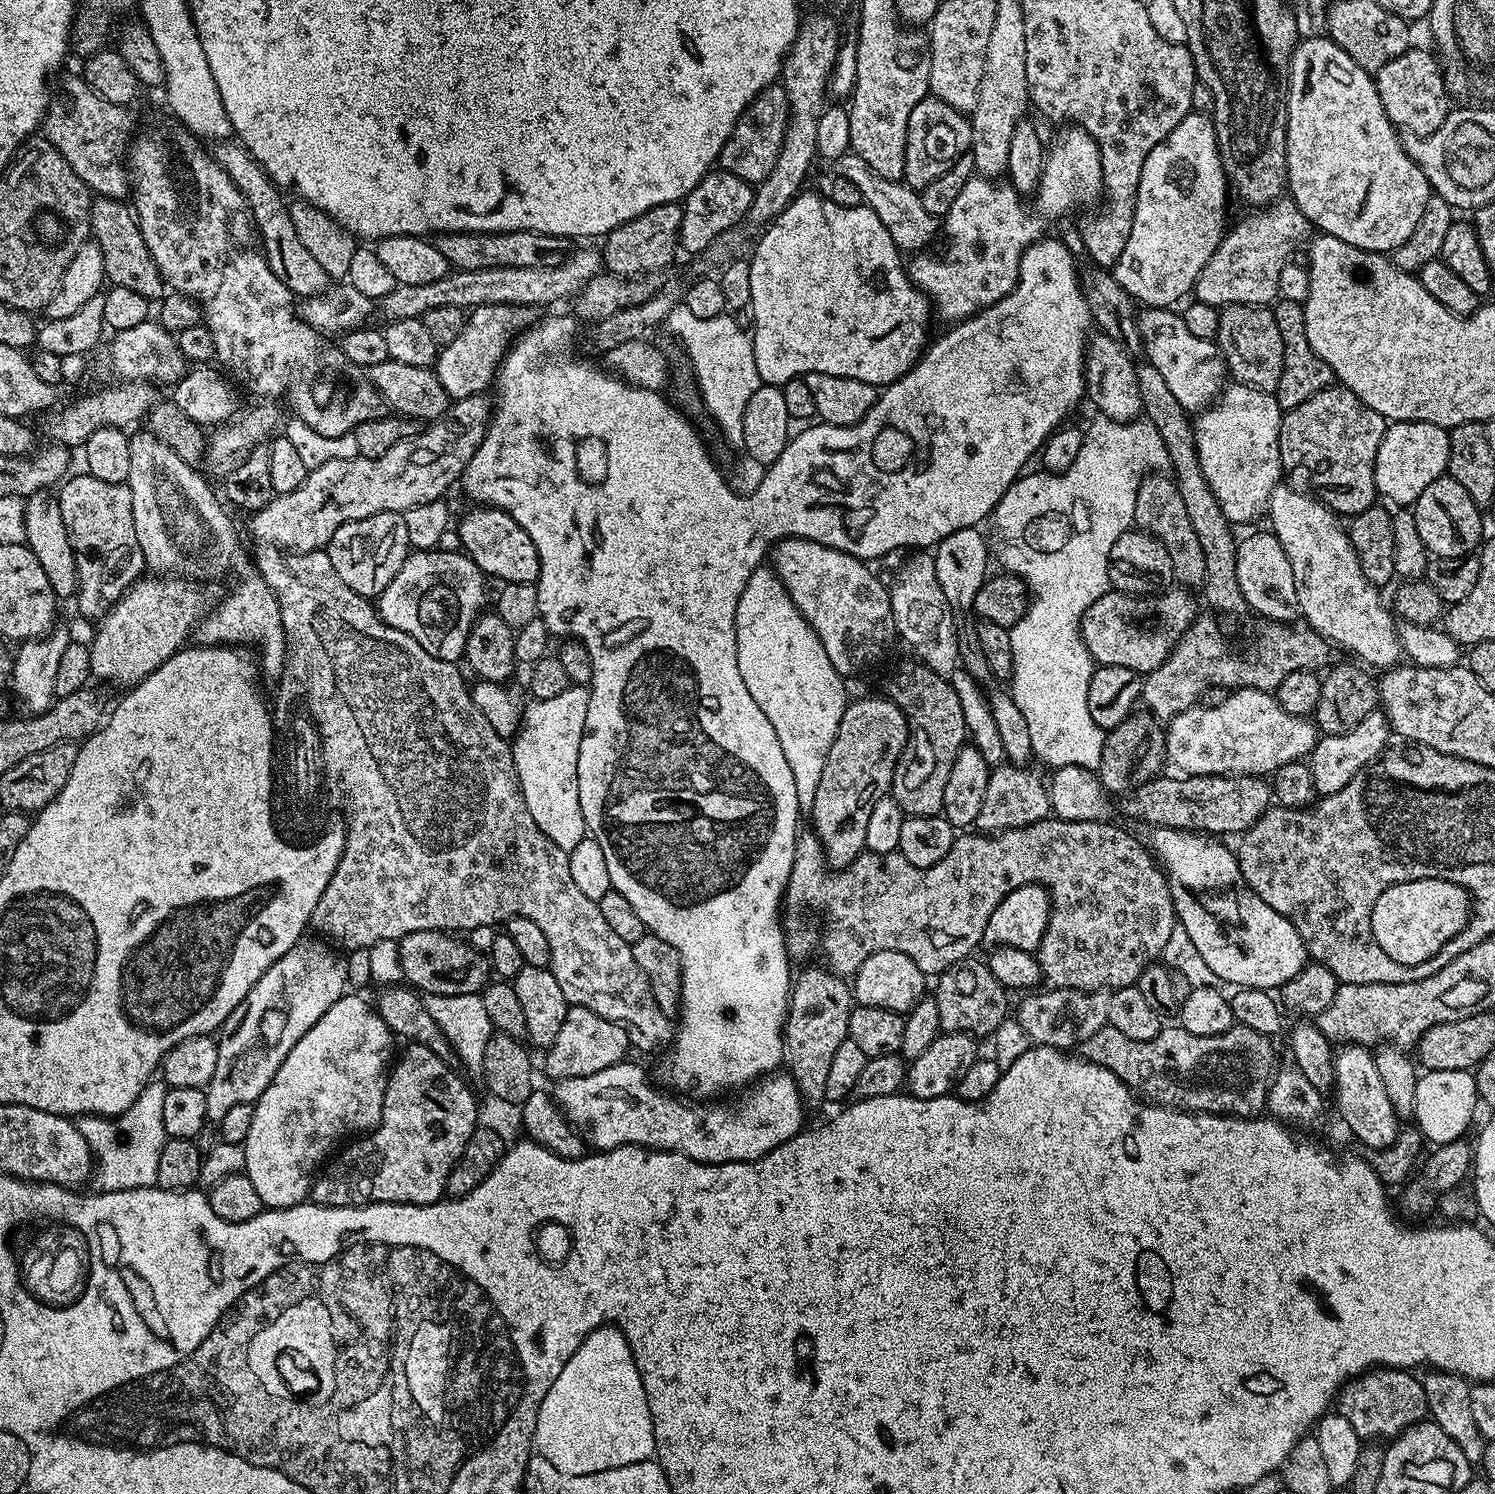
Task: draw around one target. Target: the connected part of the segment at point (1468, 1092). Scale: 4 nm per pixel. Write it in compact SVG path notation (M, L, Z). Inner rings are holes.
M1434 1070L1425 1071L1417 1079L1416 1093L1410 1101L1410 1109L1416 1115L1414 1121L1429 1145L1435 1146L1454 1142L1465 1135L1464 1131L1472 1124L1472 1115L1476 1112L1478 1097L1476 1094L1476 1078L1471 1071Z

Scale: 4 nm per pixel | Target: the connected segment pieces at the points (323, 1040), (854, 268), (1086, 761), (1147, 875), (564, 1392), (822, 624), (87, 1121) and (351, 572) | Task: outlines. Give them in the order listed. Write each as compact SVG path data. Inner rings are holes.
M351 994L341 996L338 1002L334 1002L334 1006L330 1006L330 1010L326 1010L326 1014L322 1014L322 1018L318 1018L318 1022L314 1022L314 1026L310 1026L310 1030L306 1030L306 1034L302 1034L302 1038L298 1038L294 1050L290 1050L290 1054L286 1054L282 1066L278 1066L278 1074L274 1074L270 1086L266 1086L266 1090L256 1100L250 1118L250 1134L246 1134L242 1145L244 1149L244 1167L242 1171L245 1176L250 1178L250 1183L254 1186L258 1198L262 1198L265 1209L293 1208L305 1203L312 1191L313 1173L325 1163L329 1153L341 1143L339 1140L343 1136L349 1135L348 1137L351 1137L353 1134L367 1133L369 1130L375 1129L376 1125L379 1124L382 1118L382 1106L384 1105L384 1091L388 1085L390 1061L393 1059L392 1040L394 1041L393 1033L388 1025L384 1023L384 1019L373 1011L370 1004L367 1004L364 1000L359 1000L356 996L351 996Z
M804 190L797 194L797 196L795 196L795 198L788 203L786 210L782 210L782 214L778 214L775 221L769 224L767 228L763 229L763 231L759 233L758 239L755 241L755 244L757 243L756 249L753 250L752 256L750 255L750 259L748 260L748 265L750 266L750 298L752 299L750 311L755 324L755 329L751 333L752 349L754 350L754 362L758 366L758 374L760 375L760 379L765 385L776 384L775 386L782 386L786 382L790 382L791 380L797 378L803 378L812 372L817 372L818 374L834 374L835 376L841 376L842 378L858 378L858 382L866 382L867 384L875 384L877 386L887 386L893 384L893 382L895 382L899 376L905 376L907 372L910 371L912 365L920 359L926 347L926 341L929 339L928 312L930 316L930 301L928 297L925 296L924 293L921 292L920 289L908 279L906 268L902 263L902 260L900 264L900 256L902 257L901 249L896 247L896 243L890 234L890 230L886 230L886 228L871 228L871 226L864 220L864 212L856 212L853 208L838 206L834 202L827 200L824 195L816 193L815 196L814 193L808 191L809 190Z
M1101 415L1095 419L1092 425L1084 428L1082 450L1078 450L1078 458L1065 472L1039 470L1033 476L1021 475L1006 494L1002 494L990 517L990 548L995 563L997 560L1005 573L1020 577L1031 596L1024 616L1010 629L1010 646L1014 654L1011 698L1021 710L1022 718L1026 718L1033 757L1049 764L1052 770L1066 766L1093 770L1100 767L1106 732L1090 718L1090 706L1086 706L1086 690L1090 690L1094 661L1080 637L1080 623L1089 606L1109 591L1110 546L1133 527L1140 481L1168 464L1162 438L1147 419L1137 418L1127 424L1107 420Z
M1049 818L1046 820L1039 820L1038 822L1034 822L1033 824L1027 824L1026 826L1022 826L1021 828L1011 828L1010 830L1006 830L1005 832L997 832L995 834L975 834L976 836L964 836L968 834L960 834L957 835L956 841L954 842L954 846L950 850L950 854L946 854L946 858L942 858L942 862L938 862L934 866L930 866L929 868L919 868L918 866L910 866L910 862L906 862L906 858L902 858L899 854L899 851L889 852L887 856L879 856L878 854L874 854L873 852L869 852L867 850L860 853L858 858L854 858L854 862L850 862L847 864L845 868L841 868L839 870L826 870L826 861L824 859L824 848L820 844L820 840L816 837L815 831L807 830L808 832L801 831L796 838L796 857L794 858L794 862L792 863L792 869L790 870L790 878L788 879L788 885L784 888L784 899L782 901L782 927L784 930L784 935L786 937L786 947L788 950L788 955L791 957L793 961L796 960L804 960L807 956L812 956L816 951L821 948L824 951L824 960L823 963L827 965L831 971L835 972L836 975L842 976L845 978L851 977L855 972L860 969L862 966L862 962L866 962L866 958L870 958L870 954L874 954L878 950L894 950L895 952L901 952L902 954L906 954L906 958L910 958L914 961L921 970L923 970L926 974L939 974L963 961L965 958L971 957L973 955L972 952L976 947L981 947L982 941L984 939L984 931L986 930L986 922L990 922L990 914L994 914L994 910L998 906L998 902L1002 902L1002 898L1006 898L1006 894L1010 894L1014 890L1018 890L1022 886L1026 886L1027 884L1040 884L1043 888L1047 888L1048 895L1052 897L1052 916L1048 920L1048 929L1046 930L1046 934L1044 935L1044 940L1040 943L1040 947L1038 949L1038 959L1040 962L1040 966L1043 972L1043 975L1046 977L1046 980L1049 980L1049 985L1055 986L1056 988L1075 988L1077 992L1095 992L1097 990L1115 990L1118 988L1127 988L1129 986L1135 985L1137 981L1140 979L1141 972L1144 971L1145 968L1149 967L1153 963L1152 960L1156 955L1159 954L1160 951L1163 950L1164 947L1168 944L1168 939L1172 936L1172 927L1175 929L1177 927L1178 921L1176 918L1176 907L1172 904L1172 895L1170 894L1170 890L1168 889L1168 879L1164 874L1164 869L1161 867L1159 863L1154 862L1154 856L1151 851L1146 847L1145 841L1143 839L1135 840L1134 837L1131 836L1130 833L1127 832L1124 828L1119 828L1116 825L1116 822L1101 822L1098 820L1058 820L1055 818Z
M604 1325L596 1328L582 1341L578 1350L566 1362L566 1366L562 1368L558 1378L548 1387L546 1396L540 1403L533 1436L535 1451L537 1455L546 1454L566 1474L594 1473L594 1470L604 1470L604 1468L610 1468L610 1466L620 1466L620 1464L626 1464L626 1462L632 1462L632 1460L640 1460L648 1452L655 1452L656 1450L655 1424L649 1412L649 1402L650 1400L646 1398L645 1386L642 1385L640 1371L637 1369L636 1358L629 1346L628 1337L615 1325Z
M789 538L787 540L780 541L775 545L774 556L776 552L776 564L774 563L774 571L777 576L780 577L782 583L784 583L784 589L790 594L790 598L794 602L794 606L799 610L801 614L806 618L806 622L814 630L814 634L822 642L822 646L826 650L826 658L830 658L830 662L834 666L834 670L840 676L845 678L851 678L855 672L860 672L863 668L868 668L871 664L876 664L888 651L892 648L892 643L898 640L898 633L895 626L894 614L891 612L891 598L889 596L889 589L886 584L883 584L874 573L871 572L869 565L865 561L859 560L856 556L851 556L845 552L839 552L833 548L827 548L821 544L816 544L813 540L798 540L795 538Z
M150 1082L138 1094L134 1101L124 1113L115 1118L107 1116L93 1116L84 1114L79 1117L78 1127L80 1133L86 1138L89 1149L94 1157L94 1180L101 1189L106 1192L121 1192L131 1188L150 1188L156 1183L158 1174L158 1154L160 1146L166 1137L164 1134L164 1123L162 1122L162 1102L166 1098L168 1088L160 1082Z
M384 512L372 517L359 518L358 521L346 521L334 531L326 551L337 580L342 581L359 596L379 598L400 570L401 561L392 557L395 548L400 554L409 551L406 522L401 513Z

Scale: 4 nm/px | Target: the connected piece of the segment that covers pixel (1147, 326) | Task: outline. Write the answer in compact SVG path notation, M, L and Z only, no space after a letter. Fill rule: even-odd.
M1147 307L1137 315L1137 320L1145 359L1165 379L1175 400L1187 412L1207 409L1226 384L1223 378L1228 371L1219 348L1207 337L1192 336L1181 315L1173 309Z

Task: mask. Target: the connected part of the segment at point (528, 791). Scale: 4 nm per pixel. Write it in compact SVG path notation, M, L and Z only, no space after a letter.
M569 686L566 690L562 690L562 694L557 694L555 698L546 698L545 700L529 699L523 705L523 716L518 721L518 731L511 741L512 763L516 765L516 778L520 782L520 792L524 796L524 801L528 807L529 814L534 818L534 822L547 836L553 837L559 848L571 850L574 846L578 846L580 840L585 839L586 825L584 823L584 815L580 809L580 799L578 798L578 770L582 767L582 741L586 736L586 729L590 724L590 692L584 686Z

